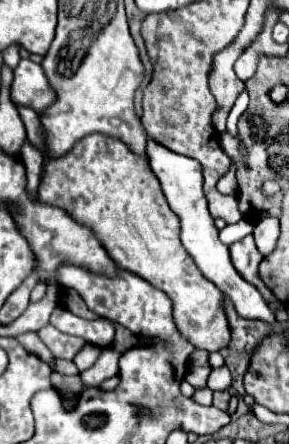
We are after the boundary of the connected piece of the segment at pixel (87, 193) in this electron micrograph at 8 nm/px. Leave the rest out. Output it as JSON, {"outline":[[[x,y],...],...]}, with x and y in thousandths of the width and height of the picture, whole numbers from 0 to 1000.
{"outline":[[[311,302],[284,311],[249,342],[201,360],[173,360],[152,378],[145,410],[131,419],[131,441],[145,455],[221,468],[249,482],[277,505],[318,514],[332,532],[353,541],[360,559],[388,577],[388,586],[436,613],[478,617],[595,676],[602,721],[623,752],[713,793],[754,793],[796,770],[796,734],[775,707],[775,662],[699,622],[664,577],[637,563],[623,545],[623,491],[581,464],[547,401],[526,392],[512,374],[512,356],[484,347],[457,347],[429,320],[367,302]]]}

